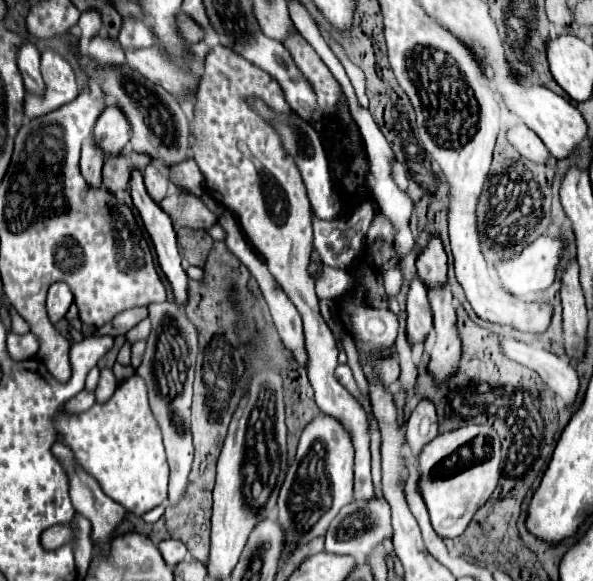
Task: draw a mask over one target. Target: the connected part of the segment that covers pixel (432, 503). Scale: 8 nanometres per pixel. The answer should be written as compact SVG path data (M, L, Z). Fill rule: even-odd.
M469 424L469 426L461 426L457 430L451 430L451 432L437 434L421 450L421 454L419 454L419 470L421 470L419 490L421 490L421 496L423 496L425 504L427 504L427 510L429 510L431 524L433 524L435 532L441 538L457 538L459 534L463 534L463 530L471 522L473 514L489 500L489 496L497 488L497 482L499 482L499 476L501 476L501 438L487 424ZM463 446L469 446L471 454L463 454L463 456L455 454Z

